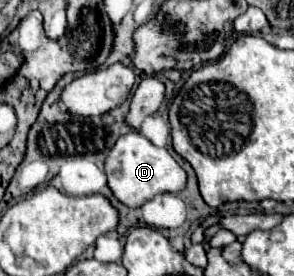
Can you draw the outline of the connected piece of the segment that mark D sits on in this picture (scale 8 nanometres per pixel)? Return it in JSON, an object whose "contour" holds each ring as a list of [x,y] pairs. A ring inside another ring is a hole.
{"contour":[[[140,133],[122,135],[106,157],[108,185],[114,195],[128,207],[142,207],[148,199],[160,193],[176,193],[186,185],[186,171],[176,163],[176,159],[156,145],[152,145]]]}

